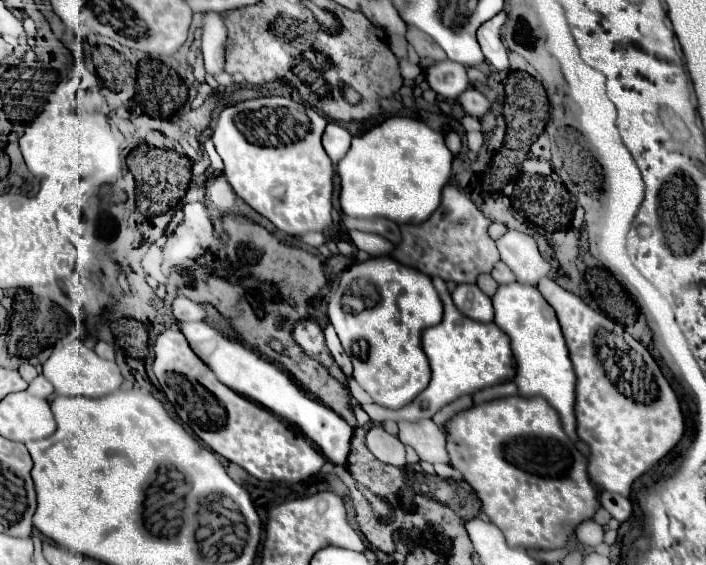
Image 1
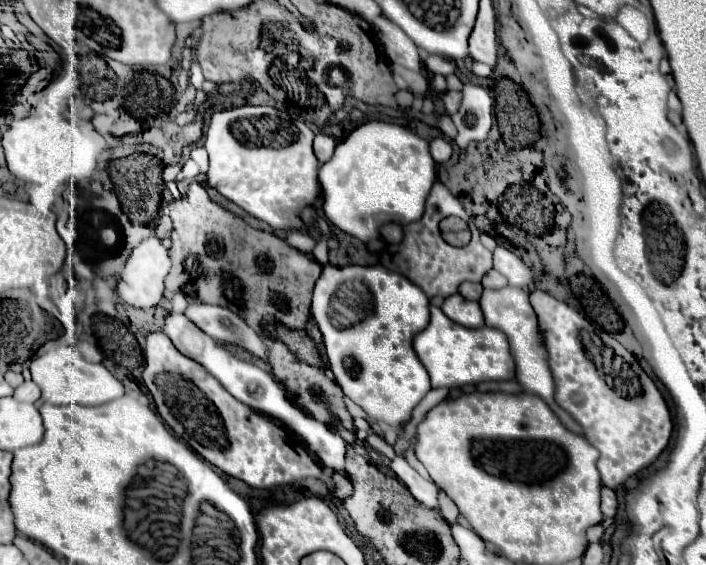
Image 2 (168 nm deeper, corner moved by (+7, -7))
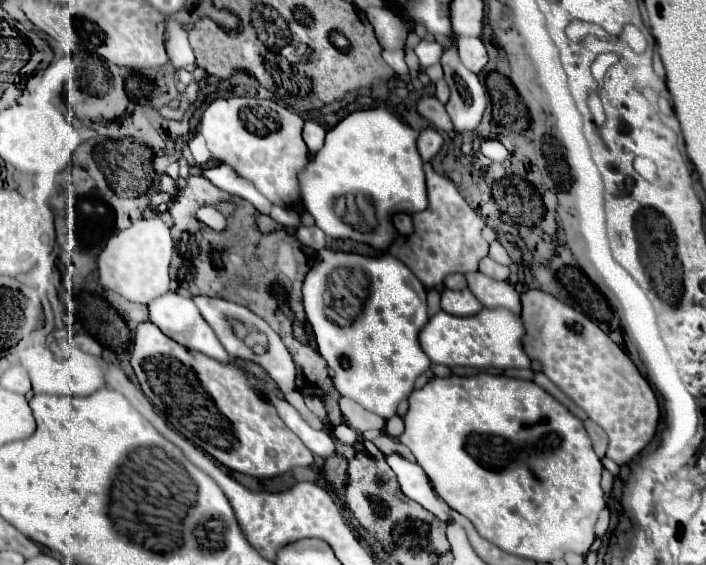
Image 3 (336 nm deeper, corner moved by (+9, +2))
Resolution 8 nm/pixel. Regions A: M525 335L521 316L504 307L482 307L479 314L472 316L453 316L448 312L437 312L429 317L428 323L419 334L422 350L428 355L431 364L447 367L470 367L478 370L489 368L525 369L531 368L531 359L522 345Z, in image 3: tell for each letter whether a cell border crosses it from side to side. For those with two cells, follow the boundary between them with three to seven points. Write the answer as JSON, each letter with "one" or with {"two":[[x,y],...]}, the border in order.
{"A":"one"}

